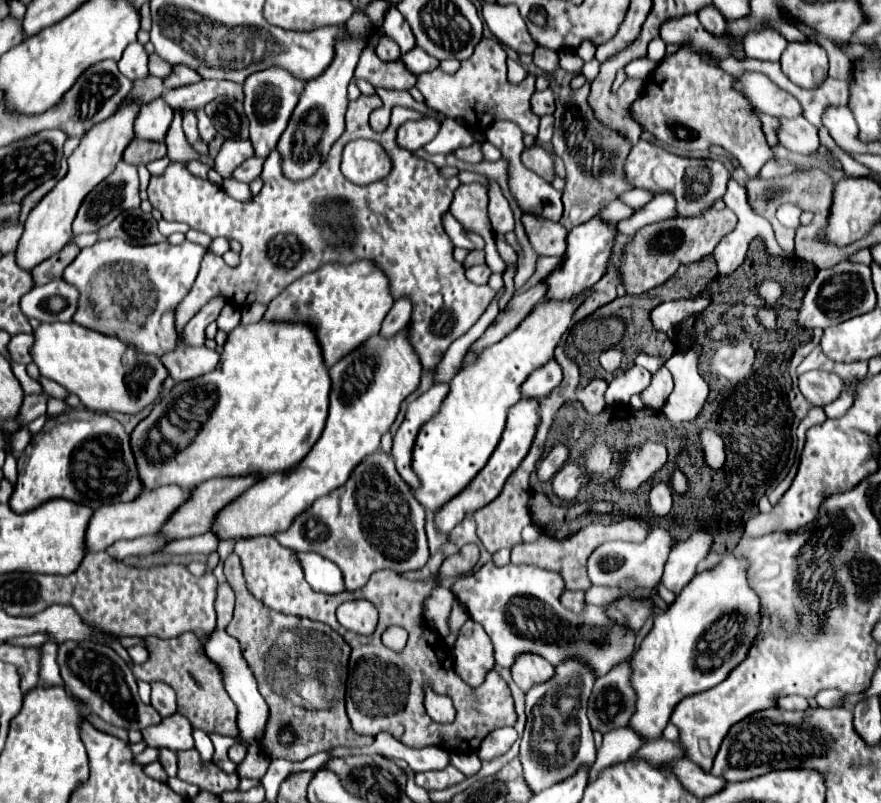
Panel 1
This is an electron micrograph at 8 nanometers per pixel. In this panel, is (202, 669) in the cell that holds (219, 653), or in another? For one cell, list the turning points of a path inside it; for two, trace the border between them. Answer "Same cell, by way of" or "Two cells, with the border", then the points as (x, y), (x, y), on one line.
Two cells, with the border (202, 645), (210, 661), (220, 670), (226, 693), (230, 695), (234, 705), (238, 707), (239, 738)

